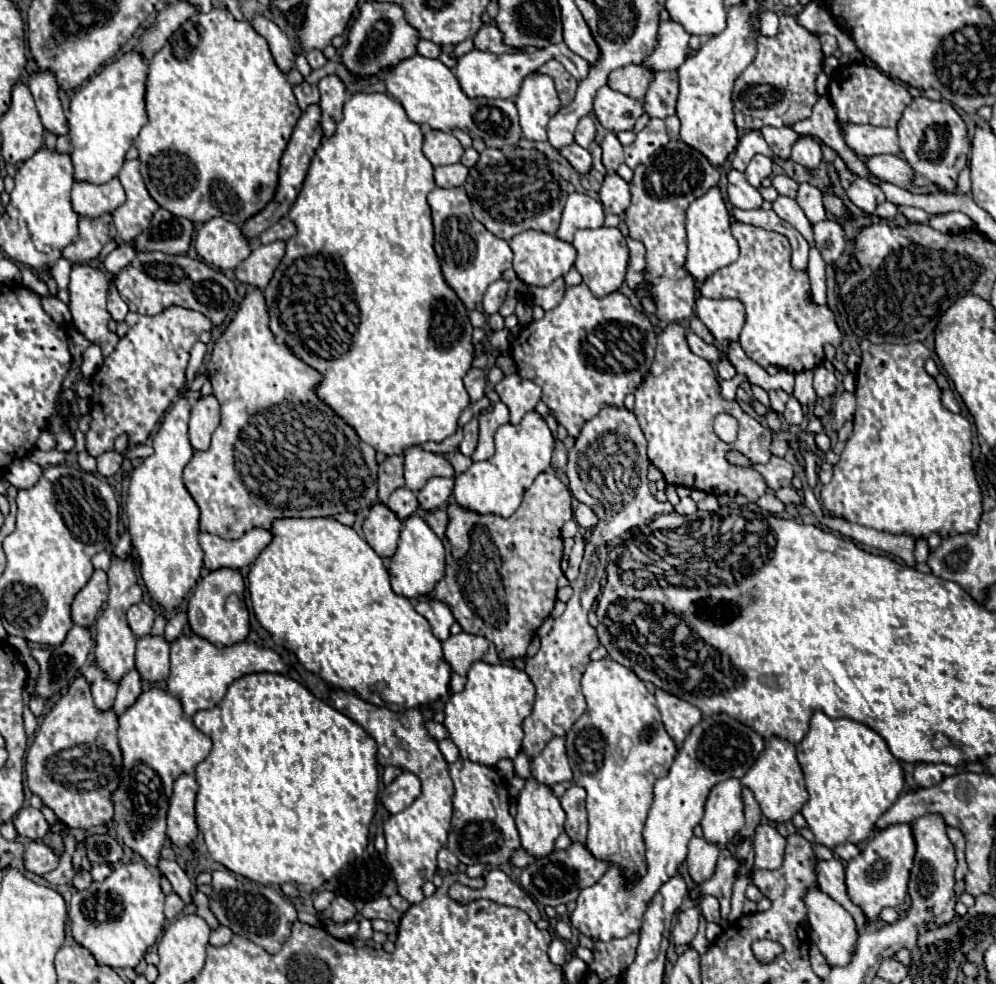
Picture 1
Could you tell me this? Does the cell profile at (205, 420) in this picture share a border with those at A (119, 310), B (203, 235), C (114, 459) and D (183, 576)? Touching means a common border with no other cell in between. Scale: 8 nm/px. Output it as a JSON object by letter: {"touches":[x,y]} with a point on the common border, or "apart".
{"A":"apart","B":"apart","C":"apart","D":{"touches":[187,428]}}

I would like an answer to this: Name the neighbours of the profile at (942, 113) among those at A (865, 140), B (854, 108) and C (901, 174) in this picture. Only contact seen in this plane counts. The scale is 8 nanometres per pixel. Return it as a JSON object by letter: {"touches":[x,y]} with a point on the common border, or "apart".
{"A":{"touches":[897,141]},"B":{"touches":[902,113]},"C":{"touches":[912,175]}}

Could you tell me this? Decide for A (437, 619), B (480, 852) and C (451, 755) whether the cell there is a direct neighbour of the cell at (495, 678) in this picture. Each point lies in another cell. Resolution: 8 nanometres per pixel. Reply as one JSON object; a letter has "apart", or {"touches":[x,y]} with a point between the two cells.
{"A":"apart","B":{"touches":[476,762]},"C":{"touches":[455,745]}}

